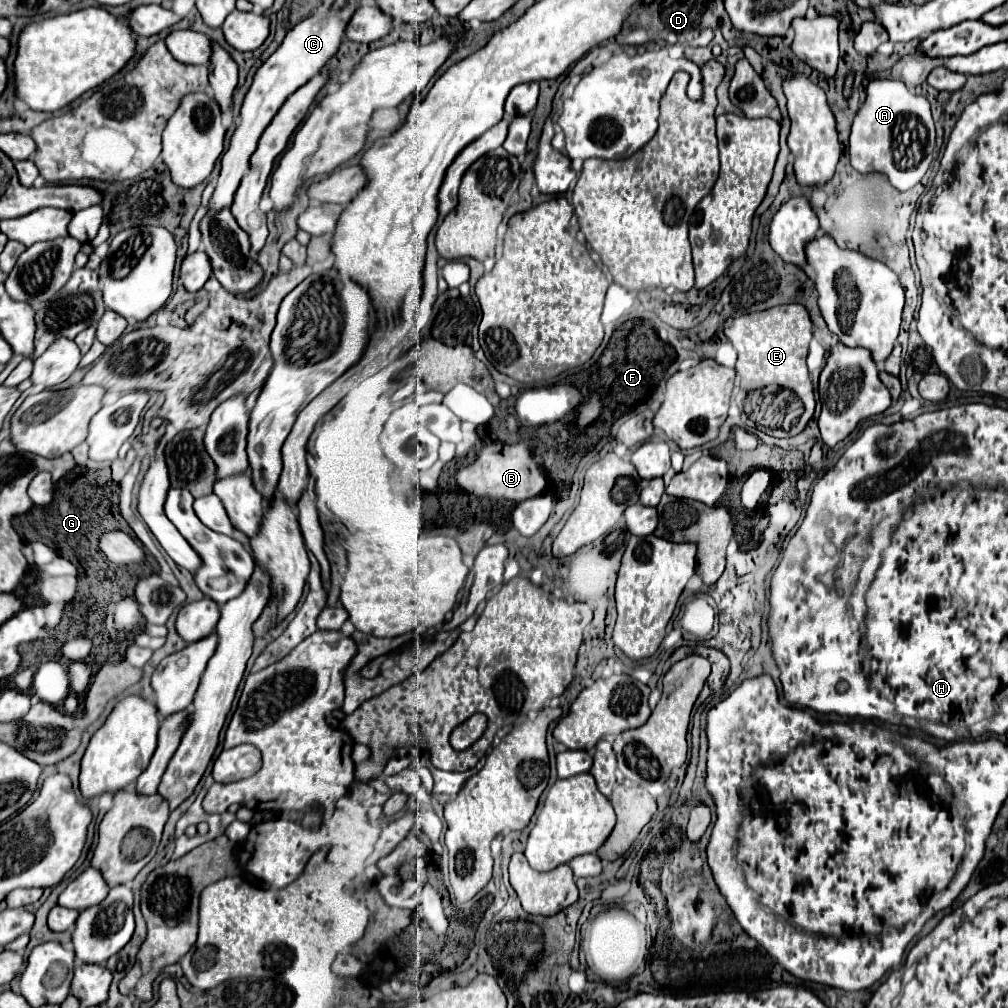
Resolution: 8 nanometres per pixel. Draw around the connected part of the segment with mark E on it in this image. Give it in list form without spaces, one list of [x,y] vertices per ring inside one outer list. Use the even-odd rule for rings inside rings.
[[[785,304],[763,312],[746,312],[727,318],[723,330],[739,354],[735,370],[741,390],[745,390],[745,394],[765,390],[765,402],[753,402],[753,406],[749,406],[749,402],[741,402],[739,408],[745,426],[775,438],[791,438],[799,434],[815,410],[813,386],[805,364],[813,324],[805,306]]]

